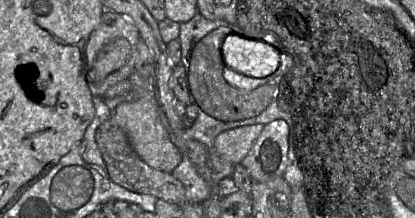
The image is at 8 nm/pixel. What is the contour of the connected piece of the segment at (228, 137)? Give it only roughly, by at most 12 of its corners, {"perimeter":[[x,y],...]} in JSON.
{"perimeter":[[265,125],[219,133],[214,148],[233,165],[249,153]]}

